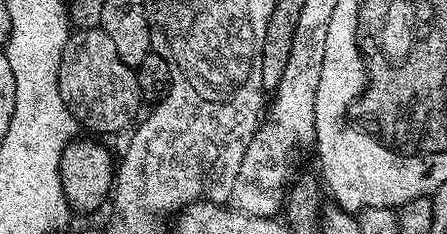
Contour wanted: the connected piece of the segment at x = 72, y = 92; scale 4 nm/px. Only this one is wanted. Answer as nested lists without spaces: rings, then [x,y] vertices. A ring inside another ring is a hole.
[[[100,27],[74,32],[67,47],[63,47],[63,59],[59,59],[59,95],[63,95],[63,103],[73,113],[78,126],[85,128],[86,125],[97,133],[117,133],[125,128],[128,130],[138,120],[137,112],[140,111],[141,105],[143,106],[141,88],[137,82],[134,66],[119,59],[119,51],[115,51],[111,35],[107,35]]]

